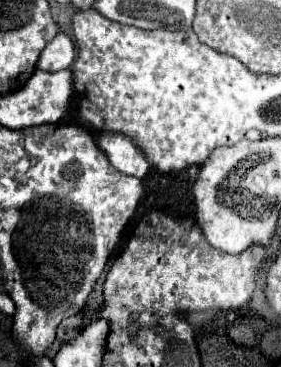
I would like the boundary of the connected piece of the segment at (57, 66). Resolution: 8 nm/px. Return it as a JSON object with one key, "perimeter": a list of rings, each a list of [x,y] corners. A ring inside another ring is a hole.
{"perimeter":[[[59,33],[41,51],[41,57],[37,61],[37,69],[61,71],[61,69],[67,69],[73,63],[73,59],[75,59],[75,45],[73,45],[71,37],[65,33]]]}

